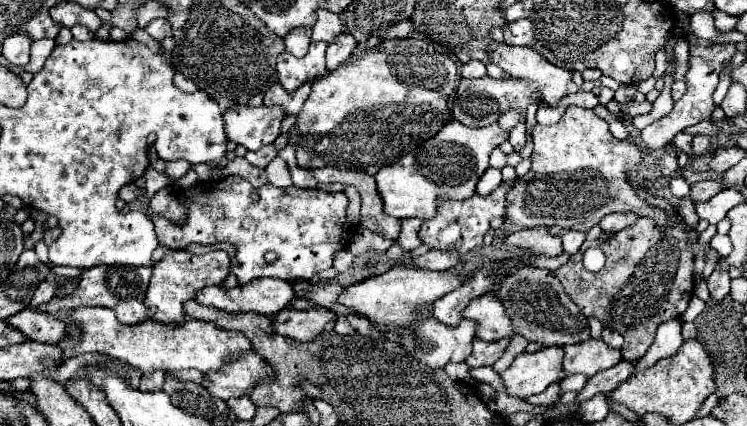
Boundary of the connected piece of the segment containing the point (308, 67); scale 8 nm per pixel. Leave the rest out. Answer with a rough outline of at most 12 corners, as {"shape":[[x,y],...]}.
{"shape":[[312,43],[302,59],[284,51],[278,81],[294,91],[326,75],[326,43]]}

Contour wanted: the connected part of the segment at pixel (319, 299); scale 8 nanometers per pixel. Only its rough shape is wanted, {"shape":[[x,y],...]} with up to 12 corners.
{"shape":[[292,281],[294,293],[334,313],[354,313],[336,301],[342,285]]}

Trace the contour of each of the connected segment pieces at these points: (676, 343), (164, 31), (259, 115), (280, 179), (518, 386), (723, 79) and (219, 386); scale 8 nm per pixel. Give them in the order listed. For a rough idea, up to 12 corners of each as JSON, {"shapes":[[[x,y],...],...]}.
{"shapes":[[[676,319],[662,323],[656,341],[634,361],[634,373],[670,357],[684,339]],[[154,19],[144,29],[158,45],[172,35],[168,19]],[[280,107],[222,113],[230,141],[256,151],[280,135]],[[274,157],[266,167],[268,183],[292,185],[286,161]],[[562,347],[520,353],[500,373],[526,399],[564,377]],[[727,73],[720,76],[713,93],[713,100],[720,106],[731,79]],[[242,353],[226,369],[204,373],[202,387],[228,401],[250,395],[272,369]]]}

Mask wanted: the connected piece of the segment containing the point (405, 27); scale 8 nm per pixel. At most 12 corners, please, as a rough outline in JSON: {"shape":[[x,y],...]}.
{"shape":[[410,21],[390,27],[386,39],[408,37],[414,31]]}

